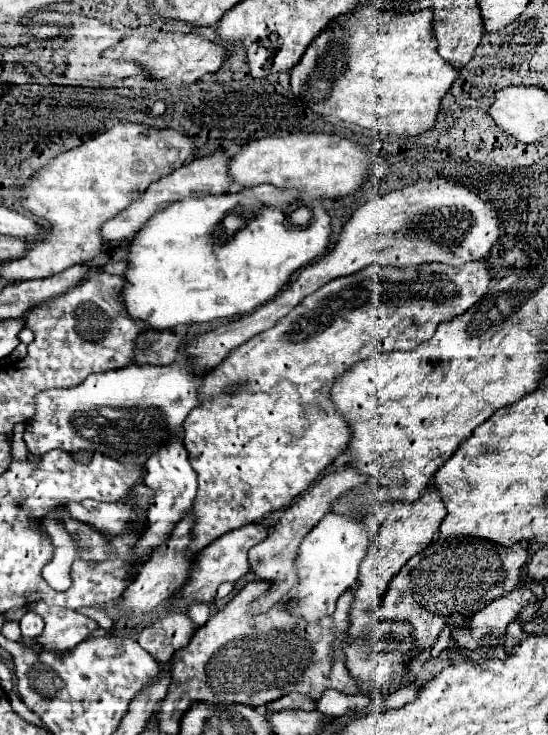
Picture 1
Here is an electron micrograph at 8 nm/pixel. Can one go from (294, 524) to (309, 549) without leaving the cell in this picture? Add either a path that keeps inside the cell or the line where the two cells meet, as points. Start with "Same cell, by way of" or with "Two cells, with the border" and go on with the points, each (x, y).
Two cells, with the border (282, 601), (282, 598), (298, 584), (295, 561), (302, 540), (331, 511)

